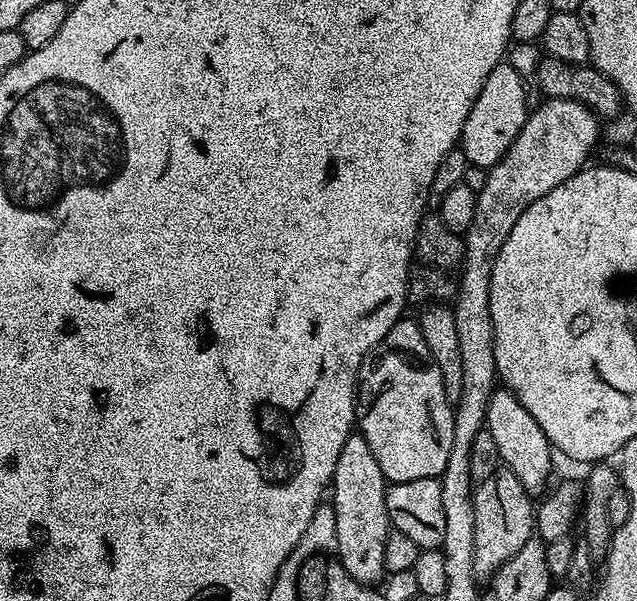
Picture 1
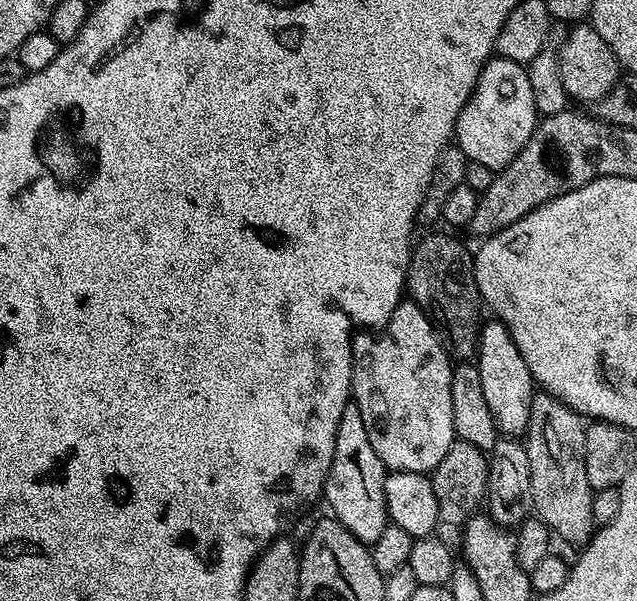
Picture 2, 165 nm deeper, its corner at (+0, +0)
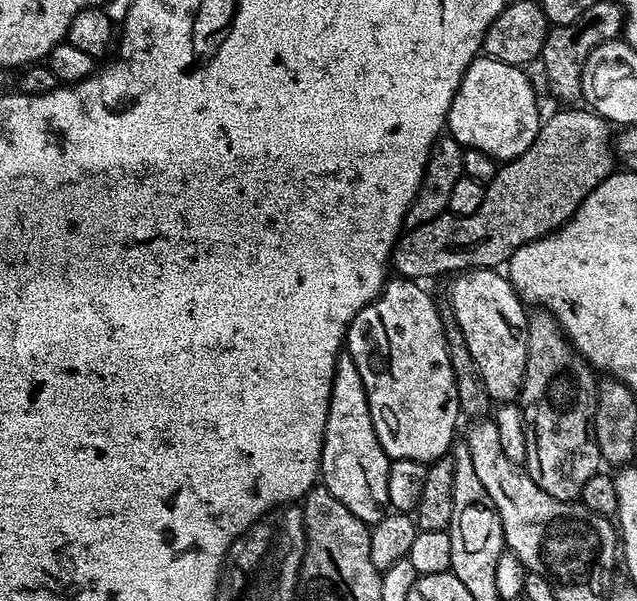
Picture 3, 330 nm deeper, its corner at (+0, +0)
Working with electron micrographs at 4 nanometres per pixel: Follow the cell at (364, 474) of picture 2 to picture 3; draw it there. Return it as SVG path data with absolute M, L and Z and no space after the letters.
M341 354L334 370L319 479L323 487L328 488L330 494L334 494L334 498L338 498L338 502L350 510L350 514L354 514L354 518L371 526L382 519L389 507L386 494L389 463L388 455L378 442L378 434L374 434L362 374L358 374L358 366L354 366L351 356Z

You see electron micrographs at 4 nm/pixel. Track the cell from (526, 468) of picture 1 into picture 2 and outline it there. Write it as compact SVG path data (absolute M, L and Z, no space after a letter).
M492 318L481 327L478 337L478 351L474 361L482 374L482 391L490 405L490 414L497 429L505 437L520 438L527 433L530 422L530 406L534 395L534 381L526 358L518 350L510 330L501 320Z

